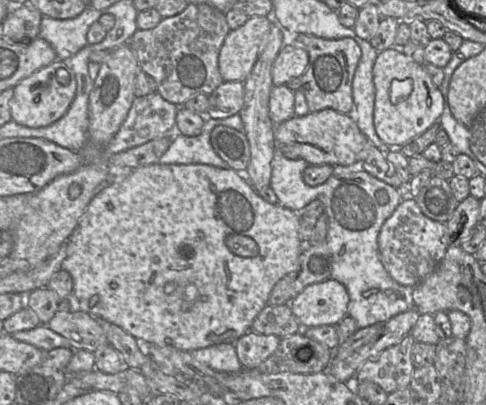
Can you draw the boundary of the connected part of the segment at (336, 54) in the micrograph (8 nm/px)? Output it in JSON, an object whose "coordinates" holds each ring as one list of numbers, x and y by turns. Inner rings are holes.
{"coordinates":[[307,34,291,37,293,42,304,47,309,55,308,67,302,75,302,86,299,89,306,98,309,112,329,108,342,114,353,115,352,82,361,58,361,49,356,41,349,37,324,39]]}

